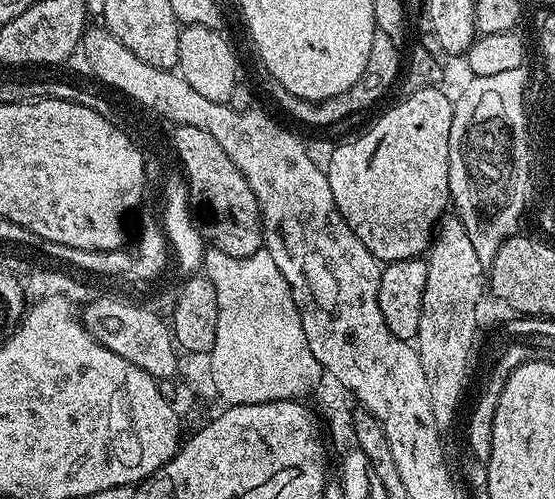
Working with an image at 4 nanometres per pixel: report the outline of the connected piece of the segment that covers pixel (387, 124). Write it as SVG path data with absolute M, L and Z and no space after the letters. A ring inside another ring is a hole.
M430 87L421 89L417 93L403 97L396 107L391 107L364 135L359 135L356 139L351 139L348 143L343 143L331 155L331 160L325 164L325 172L329 181L329 188L332 189L333 201L336 202L337 209L341 217L353 229L353 233L373 253L376 259L384 264L396 263L399 259L414 259L422 256L430 248L433 240L433 232L437 224L443 219L449 207L451 190L449 189L449 125L451 124L451 108L453 106L452 96L446 95L446 90Z

